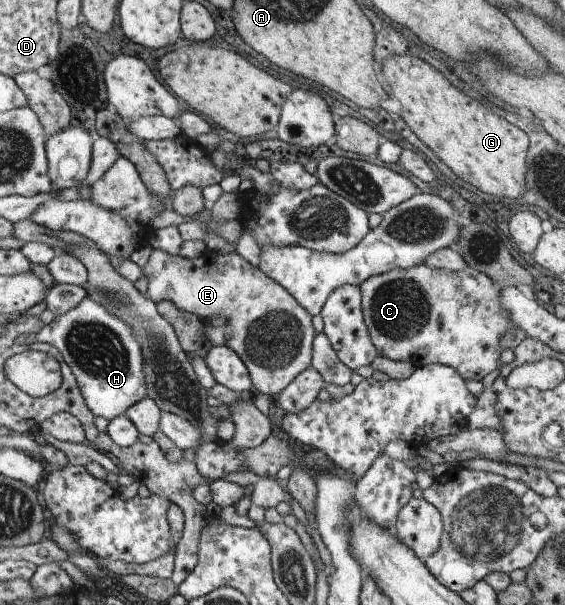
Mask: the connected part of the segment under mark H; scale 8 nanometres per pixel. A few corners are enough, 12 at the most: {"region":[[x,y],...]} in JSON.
{"region":[[93,298],[17,343],[63,354],[111,422],[148,396],[132,327]]}

